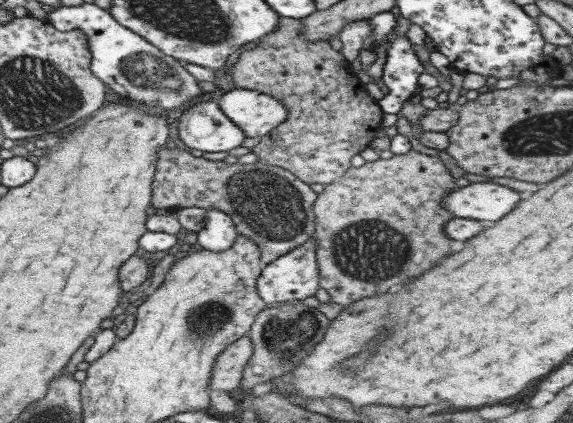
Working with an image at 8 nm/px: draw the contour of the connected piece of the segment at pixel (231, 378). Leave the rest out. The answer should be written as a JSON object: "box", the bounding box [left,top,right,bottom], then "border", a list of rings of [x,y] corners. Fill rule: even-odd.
{"box":[211,335,254,391],"border":[[[249,335],[229,345],[212,370],[211,390],[234,391],[241,387],[246,365],[254,355],[254,342]]]}

